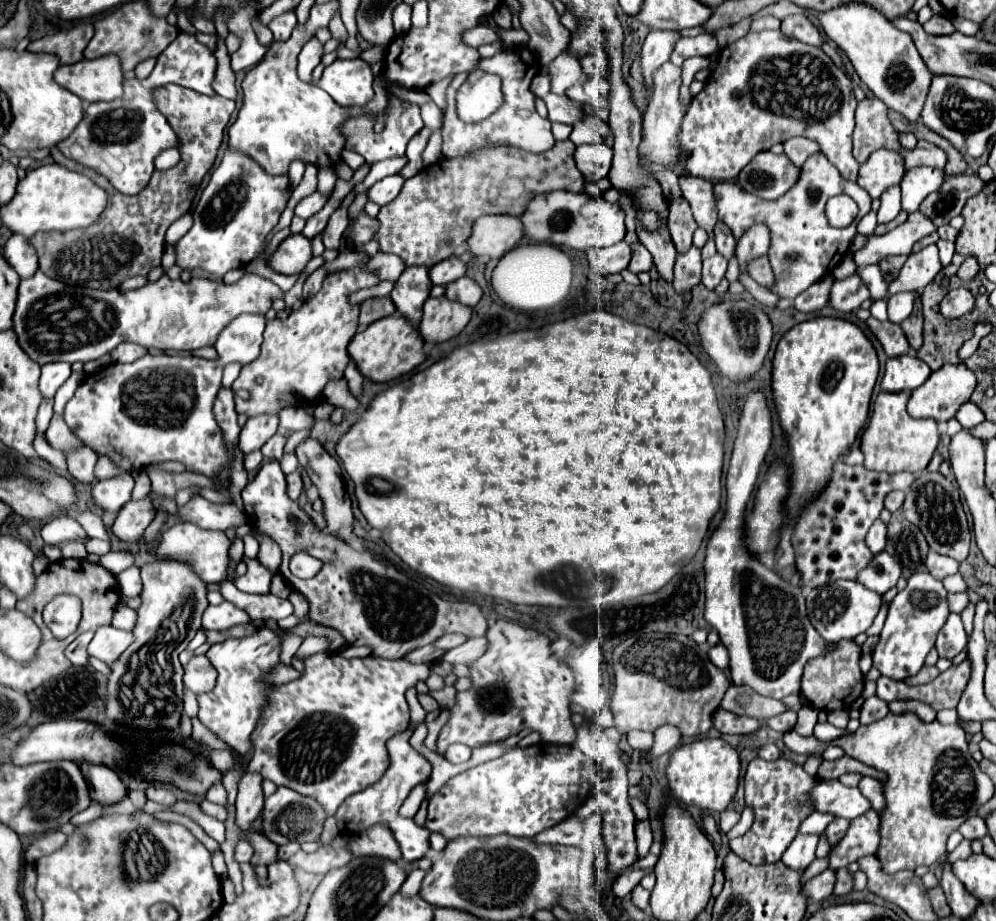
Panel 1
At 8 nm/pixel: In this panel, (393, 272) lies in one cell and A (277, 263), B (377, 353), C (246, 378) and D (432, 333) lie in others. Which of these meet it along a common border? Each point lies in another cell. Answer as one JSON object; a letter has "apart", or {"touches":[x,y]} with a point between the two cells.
{"A":"apart","B":"apart","C":{"touches":[370,272]},"D":"apart"}

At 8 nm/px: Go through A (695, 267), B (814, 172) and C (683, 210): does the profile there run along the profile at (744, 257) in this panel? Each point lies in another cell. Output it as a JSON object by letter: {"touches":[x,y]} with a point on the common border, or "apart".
{"A":"apart","B":{"touches":[768,231]},"C":"apart"}

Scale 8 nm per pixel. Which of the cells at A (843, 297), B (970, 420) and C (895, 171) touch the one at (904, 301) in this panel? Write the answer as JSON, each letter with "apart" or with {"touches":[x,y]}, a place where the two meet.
{"A":"apart","B":"apart","C":"apart"}

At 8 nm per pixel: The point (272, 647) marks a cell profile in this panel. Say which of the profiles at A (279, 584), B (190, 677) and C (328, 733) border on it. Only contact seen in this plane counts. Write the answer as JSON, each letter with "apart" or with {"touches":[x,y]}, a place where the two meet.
{"A":"apart","B":{"touches":[216,675]},"C":{"touches":[260,720]}}

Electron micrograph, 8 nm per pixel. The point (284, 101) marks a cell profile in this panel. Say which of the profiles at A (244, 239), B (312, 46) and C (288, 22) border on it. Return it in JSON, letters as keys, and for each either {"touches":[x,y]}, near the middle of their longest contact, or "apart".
{"A":{"touches":[256,162]},"B":{"touches":[296,63]},"C":{"touches":[288,36]}}

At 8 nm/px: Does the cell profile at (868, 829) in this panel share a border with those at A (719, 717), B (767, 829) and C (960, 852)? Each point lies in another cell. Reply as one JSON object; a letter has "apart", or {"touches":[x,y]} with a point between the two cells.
{"A":"apart","B":"apart","C":"apart"}

